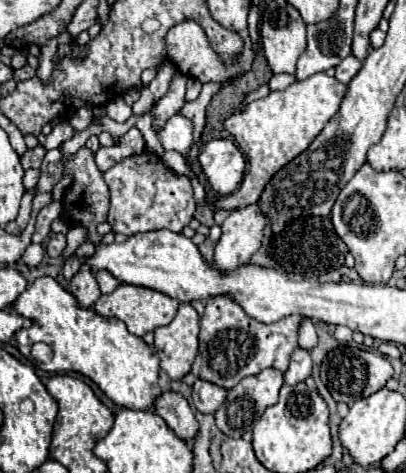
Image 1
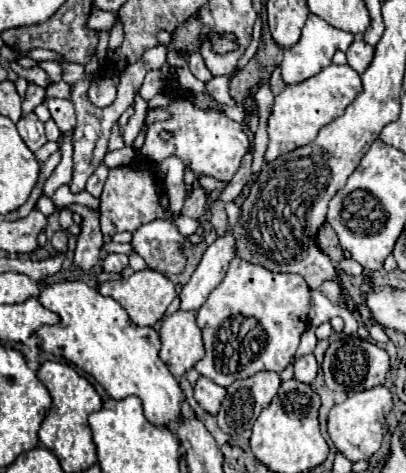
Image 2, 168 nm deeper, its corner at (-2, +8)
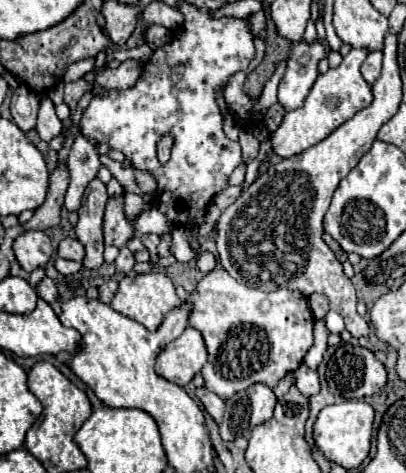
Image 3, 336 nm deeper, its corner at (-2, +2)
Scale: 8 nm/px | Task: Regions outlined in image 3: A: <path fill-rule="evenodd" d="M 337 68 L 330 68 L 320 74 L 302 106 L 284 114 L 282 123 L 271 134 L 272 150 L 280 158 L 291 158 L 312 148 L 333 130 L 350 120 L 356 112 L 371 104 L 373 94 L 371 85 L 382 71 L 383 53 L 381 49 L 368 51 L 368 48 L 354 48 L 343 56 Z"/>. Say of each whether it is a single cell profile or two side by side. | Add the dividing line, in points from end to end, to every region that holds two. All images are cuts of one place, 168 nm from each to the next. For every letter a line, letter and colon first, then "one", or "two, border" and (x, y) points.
A: two, border (369, 51), (361, 62), (359, 72), (371, 84)

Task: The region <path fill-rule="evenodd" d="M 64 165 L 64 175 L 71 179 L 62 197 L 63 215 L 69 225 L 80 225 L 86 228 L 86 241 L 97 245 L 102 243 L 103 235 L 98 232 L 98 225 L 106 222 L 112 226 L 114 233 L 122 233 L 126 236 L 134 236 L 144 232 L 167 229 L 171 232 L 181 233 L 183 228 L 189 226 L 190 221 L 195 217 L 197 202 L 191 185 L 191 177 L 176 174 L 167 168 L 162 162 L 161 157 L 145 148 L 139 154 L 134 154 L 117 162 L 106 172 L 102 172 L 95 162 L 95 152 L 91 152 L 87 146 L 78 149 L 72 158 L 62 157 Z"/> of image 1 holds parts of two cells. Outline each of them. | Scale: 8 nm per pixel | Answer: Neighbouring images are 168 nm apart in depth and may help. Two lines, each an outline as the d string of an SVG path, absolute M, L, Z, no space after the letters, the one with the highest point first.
M87 146L78 149L72 158L62 157L64 165L64 175L71 179L71 185L68 186L62 197L63 215L69 225L80 225L86 228L86 241L97 245L102 243L103 235L98 232L98 225L107 221L109 212L109 189L103 177L103 172L98 168L95 162L95 152L91 152Z
M145 148L139 154L134 154L117 162L103 173L109 189L109 212L107 213L107 223L112 226L114 233L122 233L126 236L134 236L144 232L167 229L171 232L181 233L183 228L189 226L190 221L195 217L197 202L191 185L191 177L176 174L167 168L161 157Z

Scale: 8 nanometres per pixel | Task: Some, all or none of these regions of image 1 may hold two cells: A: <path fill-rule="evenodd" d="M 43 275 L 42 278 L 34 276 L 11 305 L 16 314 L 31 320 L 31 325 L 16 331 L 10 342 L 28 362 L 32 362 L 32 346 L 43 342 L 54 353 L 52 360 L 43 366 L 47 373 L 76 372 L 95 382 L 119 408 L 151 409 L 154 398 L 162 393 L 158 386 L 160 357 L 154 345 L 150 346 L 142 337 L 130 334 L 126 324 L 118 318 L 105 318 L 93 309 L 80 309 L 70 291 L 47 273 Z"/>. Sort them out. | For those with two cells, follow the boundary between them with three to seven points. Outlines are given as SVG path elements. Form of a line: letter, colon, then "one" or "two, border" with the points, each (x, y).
A: one

